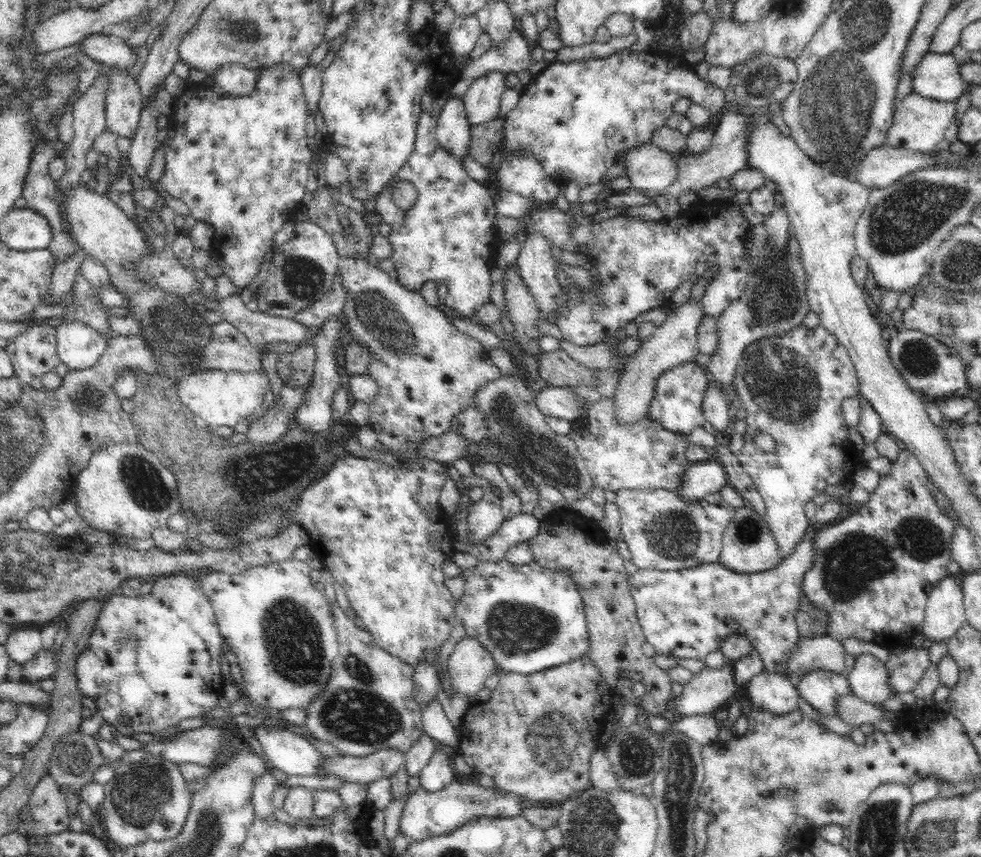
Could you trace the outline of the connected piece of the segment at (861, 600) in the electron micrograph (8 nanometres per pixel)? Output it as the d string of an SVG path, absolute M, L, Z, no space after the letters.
M905 447L892 463L890 474L880 477L870 500L858 512L817 532L812 568L804 574L801 591L811 604L827 611L830 622L826 634L832 638L841 641L856 637L891 651L921 633L930 592L938 580L949 575L946 566L951 560L952 536L957 527L938 509L928 481L916 456Z

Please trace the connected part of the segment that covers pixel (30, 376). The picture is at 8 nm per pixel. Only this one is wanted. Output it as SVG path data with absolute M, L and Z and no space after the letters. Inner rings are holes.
M36 324L11 339L5 351L19 380L32 389L44 390L41 387L42 376L54 371L61 362L56 345L55 327Z

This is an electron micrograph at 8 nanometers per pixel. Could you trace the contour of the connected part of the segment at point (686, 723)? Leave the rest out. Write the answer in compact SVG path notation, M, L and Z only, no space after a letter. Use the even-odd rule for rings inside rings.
M712 713L686 715L674 719L673 729L686 734L701 746L717 741L718 723Z

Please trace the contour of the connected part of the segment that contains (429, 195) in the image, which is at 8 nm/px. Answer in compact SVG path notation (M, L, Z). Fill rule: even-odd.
M422 111L418 123L414 151L374 198L375 212L390 224L388 240L399 283L419 291L428 280L444 282L448 288L445 305L471 318L482 304L490 302L493 251L500 244L496 203L486 186L470 178L462 161L441 148L435 134L437 123L430 112ZM399 180L412 182L417 190L416 202L406 210L397 210L392 200L392 187Z

